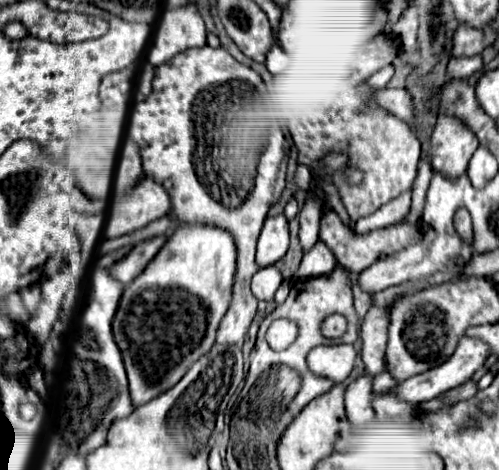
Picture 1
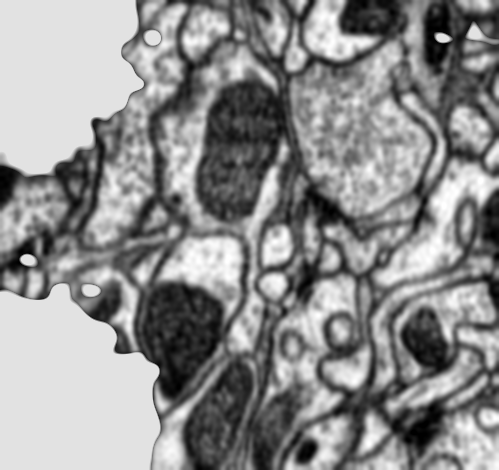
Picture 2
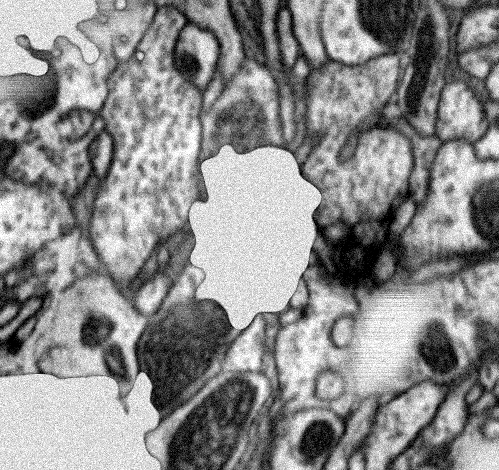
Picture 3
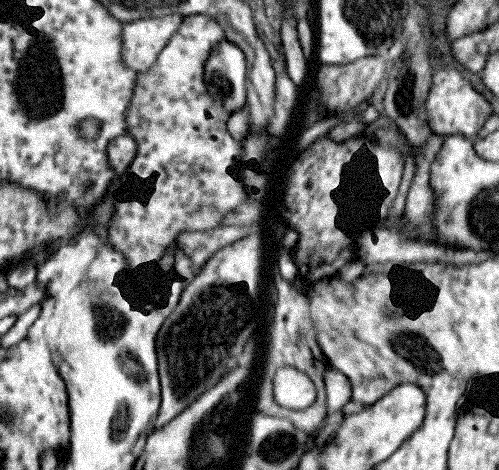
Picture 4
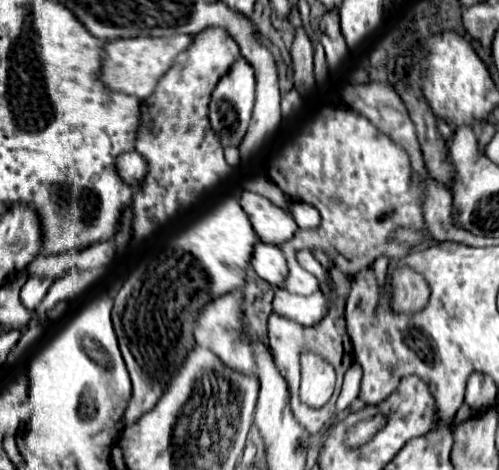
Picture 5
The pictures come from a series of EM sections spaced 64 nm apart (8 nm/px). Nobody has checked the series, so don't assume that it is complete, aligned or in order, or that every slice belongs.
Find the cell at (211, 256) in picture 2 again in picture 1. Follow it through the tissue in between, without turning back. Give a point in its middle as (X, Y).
(171, 325)

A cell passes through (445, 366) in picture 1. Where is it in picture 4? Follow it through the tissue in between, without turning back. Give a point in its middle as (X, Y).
(369, 438)

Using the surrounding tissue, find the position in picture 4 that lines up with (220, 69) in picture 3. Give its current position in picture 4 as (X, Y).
(248, 81)

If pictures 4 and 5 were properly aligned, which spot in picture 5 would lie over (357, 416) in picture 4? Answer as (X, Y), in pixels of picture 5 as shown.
(362, 414)

